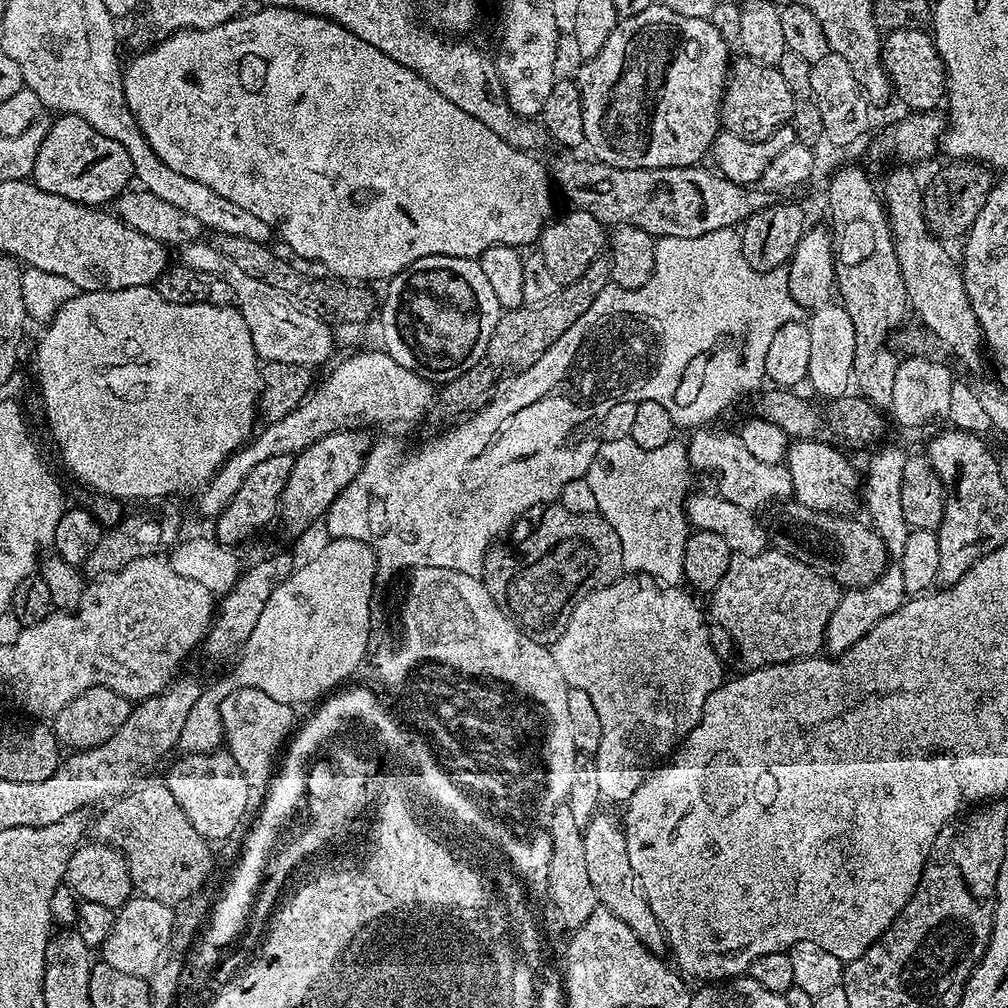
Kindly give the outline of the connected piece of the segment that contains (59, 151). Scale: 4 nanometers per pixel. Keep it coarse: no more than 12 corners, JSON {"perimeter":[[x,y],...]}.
{"perimeter":[[60,114],[31,179],[111,205],[134,180],[126,146]]}

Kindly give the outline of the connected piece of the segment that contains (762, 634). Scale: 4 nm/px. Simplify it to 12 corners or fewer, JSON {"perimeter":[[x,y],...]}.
{"perimeter":[[785,552],[733,555],[710,616],[745,669],[817,655],[841,595]]}

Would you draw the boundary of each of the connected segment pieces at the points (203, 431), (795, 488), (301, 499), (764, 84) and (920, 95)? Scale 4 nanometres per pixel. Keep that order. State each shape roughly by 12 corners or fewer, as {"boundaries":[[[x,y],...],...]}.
{"boundaries":[[[80,292],[36,344],[64,464],[121,502],[253,439],[239,308]],[[823,439],[792,440],[795,503],[855,513],[862,476]],[[364,430],[318,438],[295,457],[279,523],[302,535],[354,482]],[[733,59],[723,131],[765,140],[794,114],[779,67]],[[894,30],[882,62],[912,112],[941,107],[948,75],[925,30]]]}

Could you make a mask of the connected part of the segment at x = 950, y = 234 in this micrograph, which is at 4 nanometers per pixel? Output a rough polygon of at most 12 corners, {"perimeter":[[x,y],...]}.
{"perimeter":[[953,159],[923,185],[924,220],[944,242],[968,235],[994,183]]}

